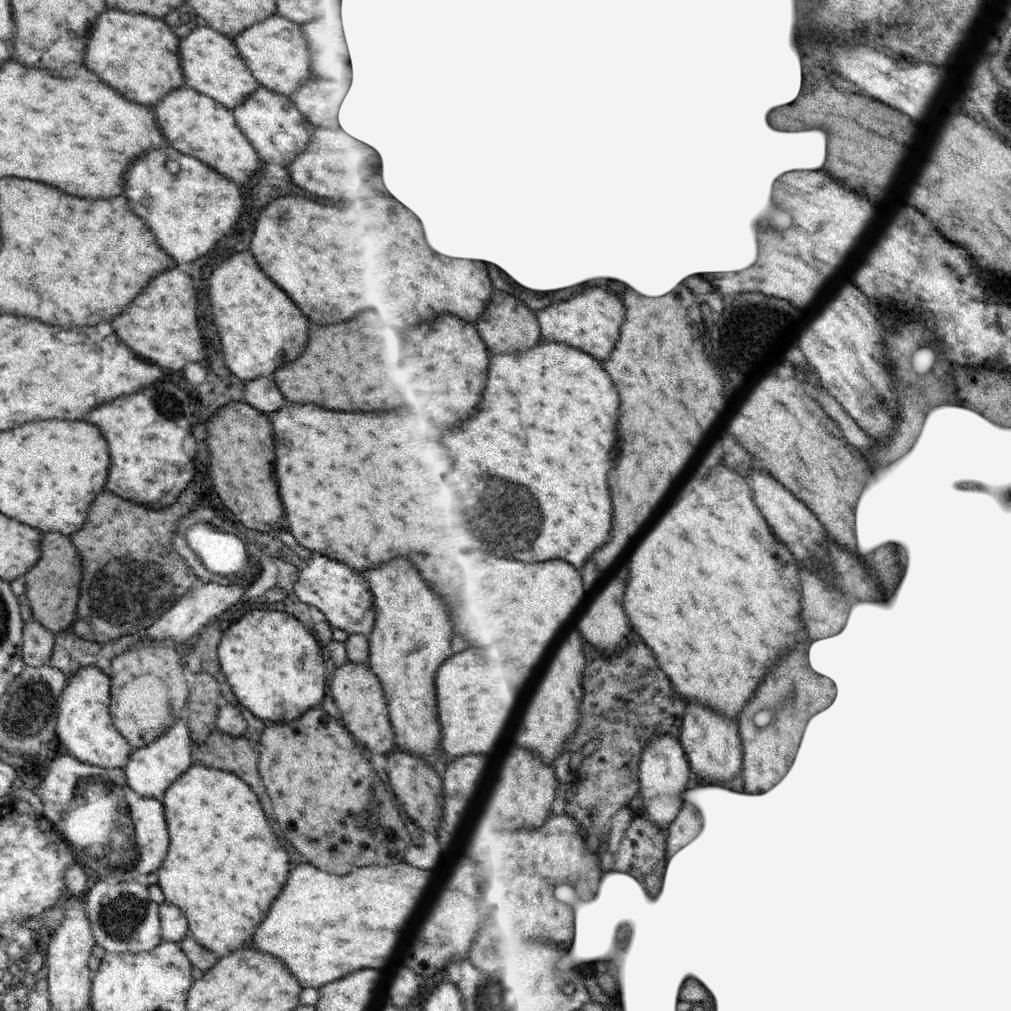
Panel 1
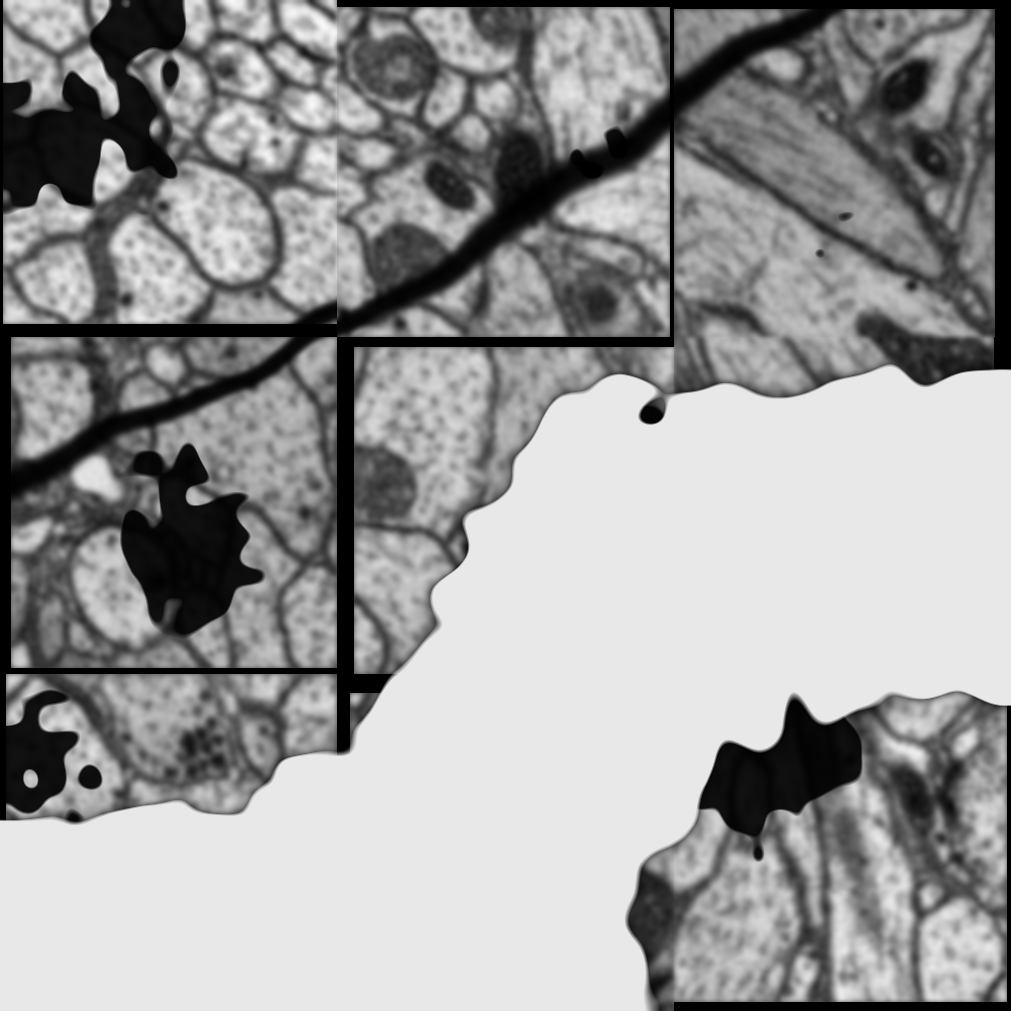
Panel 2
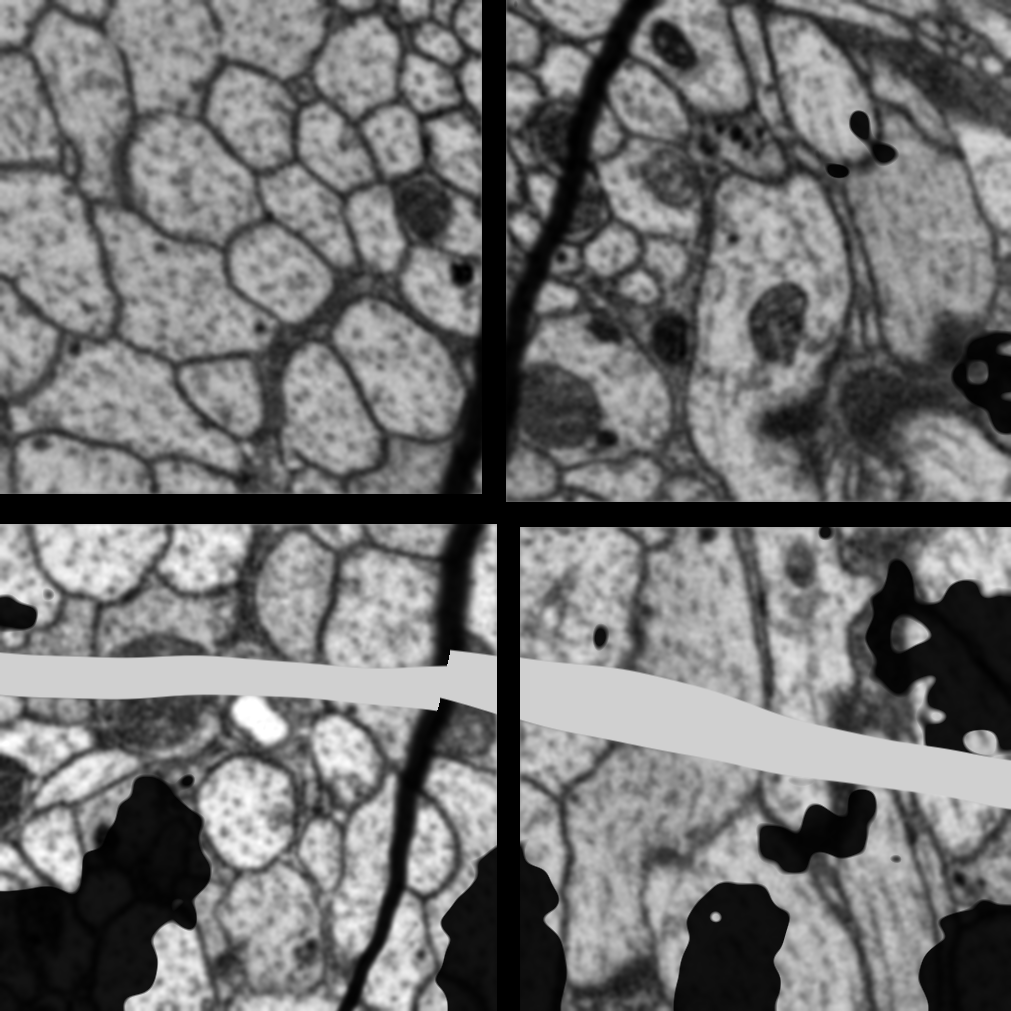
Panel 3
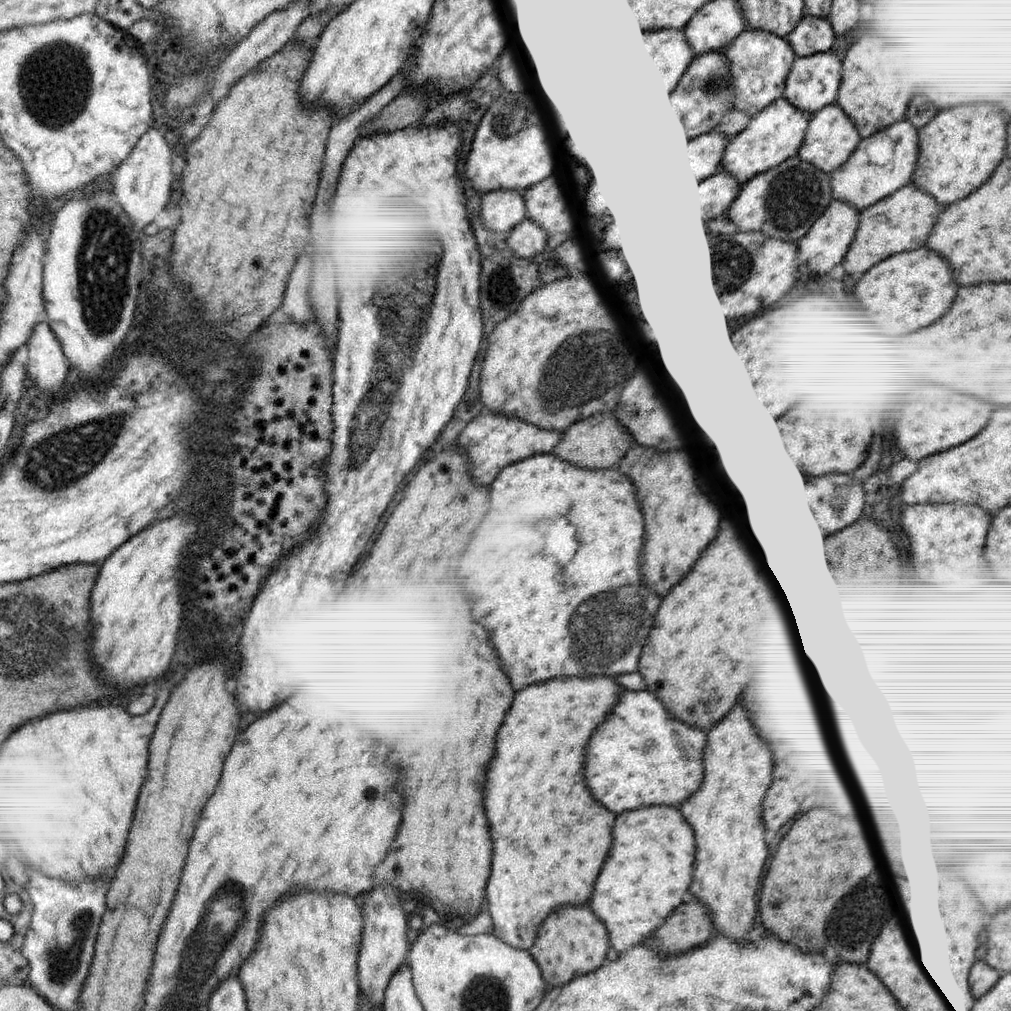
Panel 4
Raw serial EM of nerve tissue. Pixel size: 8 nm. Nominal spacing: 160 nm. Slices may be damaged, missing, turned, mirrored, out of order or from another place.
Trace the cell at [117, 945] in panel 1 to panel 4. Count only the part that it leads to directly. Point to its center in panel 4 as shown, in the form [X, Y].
[1003, 1010]

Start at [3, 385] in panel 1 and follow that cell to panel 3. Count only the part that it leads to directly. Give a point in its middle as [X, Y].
[108, 393]

